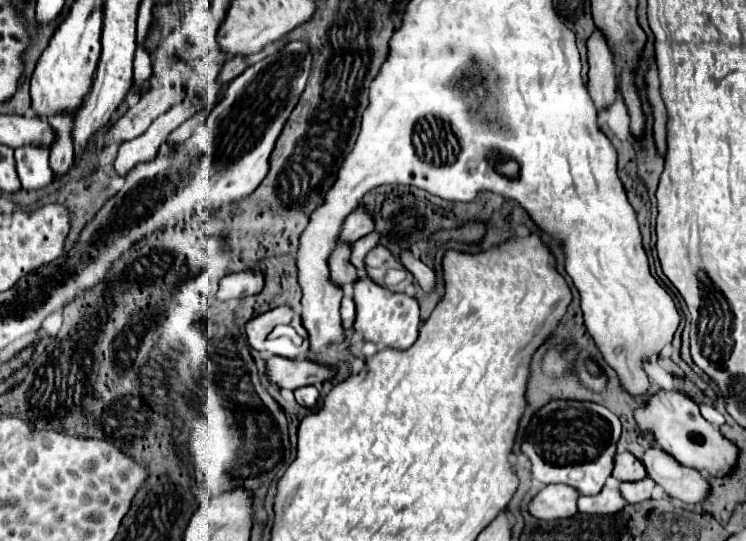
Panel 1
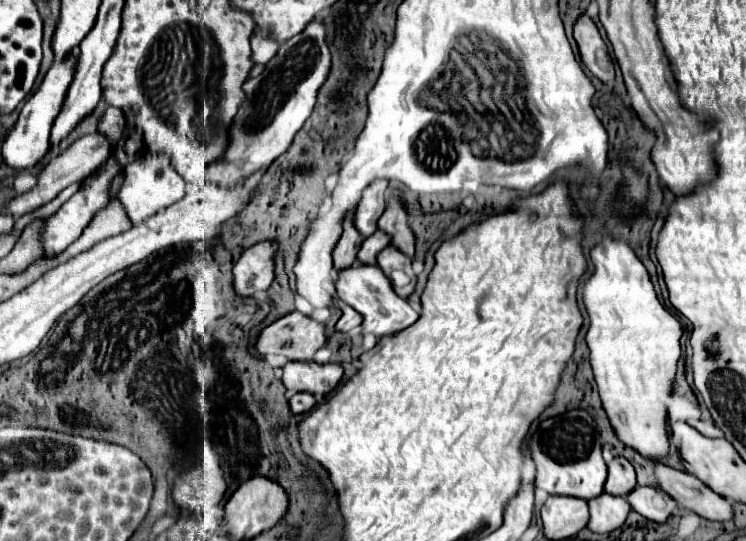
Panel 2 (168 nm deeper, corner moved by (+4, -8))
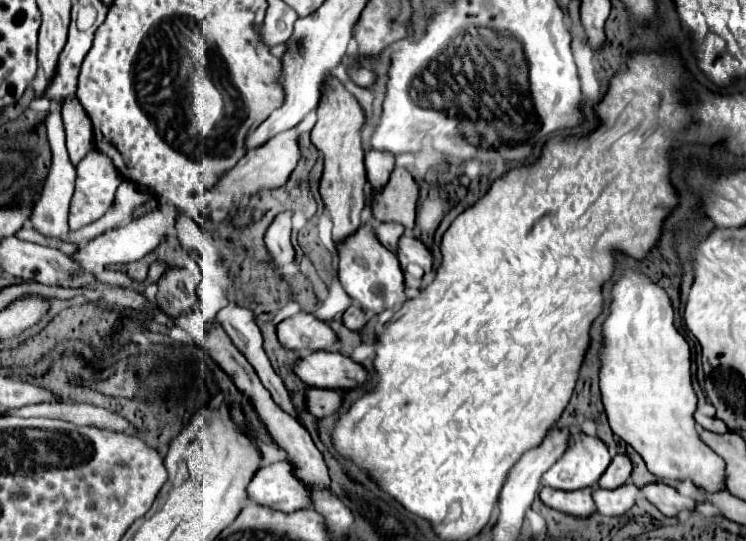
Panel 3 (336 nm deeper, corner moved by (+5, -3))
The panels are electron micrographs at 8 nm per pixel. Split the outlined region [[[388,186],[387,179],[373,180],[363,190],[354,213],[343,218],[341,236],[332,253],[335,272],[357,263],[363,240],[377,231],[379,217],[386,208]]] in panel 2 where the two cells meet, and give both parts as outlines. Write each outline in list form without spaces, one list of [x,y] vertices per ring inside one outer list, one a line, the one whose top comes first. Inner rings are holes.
[[[387,179],[373,180],[362,192],[359,205],[354,210],[355,226],[364,238],[371,236],[378,229],[378,220],[385,212],[389,193]]]
[[[354,213],[346,214],[346,218],[343,218],[342,222],[341,236],[332,253],[335,272],[357,263],[363,240],[365,240],[364,236],[355,226]]]

